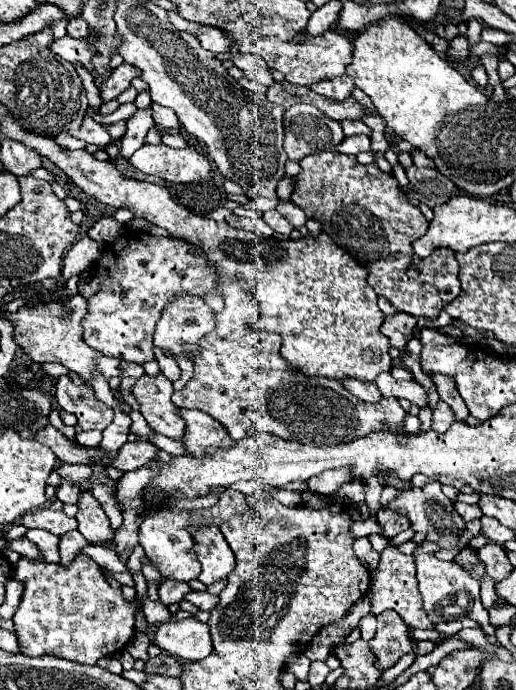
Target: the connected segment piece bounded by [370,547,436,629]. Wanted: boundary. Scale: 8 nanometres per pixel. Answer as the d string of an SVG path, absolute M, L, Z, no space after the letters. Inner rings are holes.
M386 547L380 555L380 563L376 567L376 575L370 585L370 599L372 599L372 613L380 615L386 609L396 611L406 625L414 629L434 629L436 625L426 617L422 609L422 595L418 591L418 581L416 581L416 567L414 567L414 557L412 555L402 555L396 547Z

